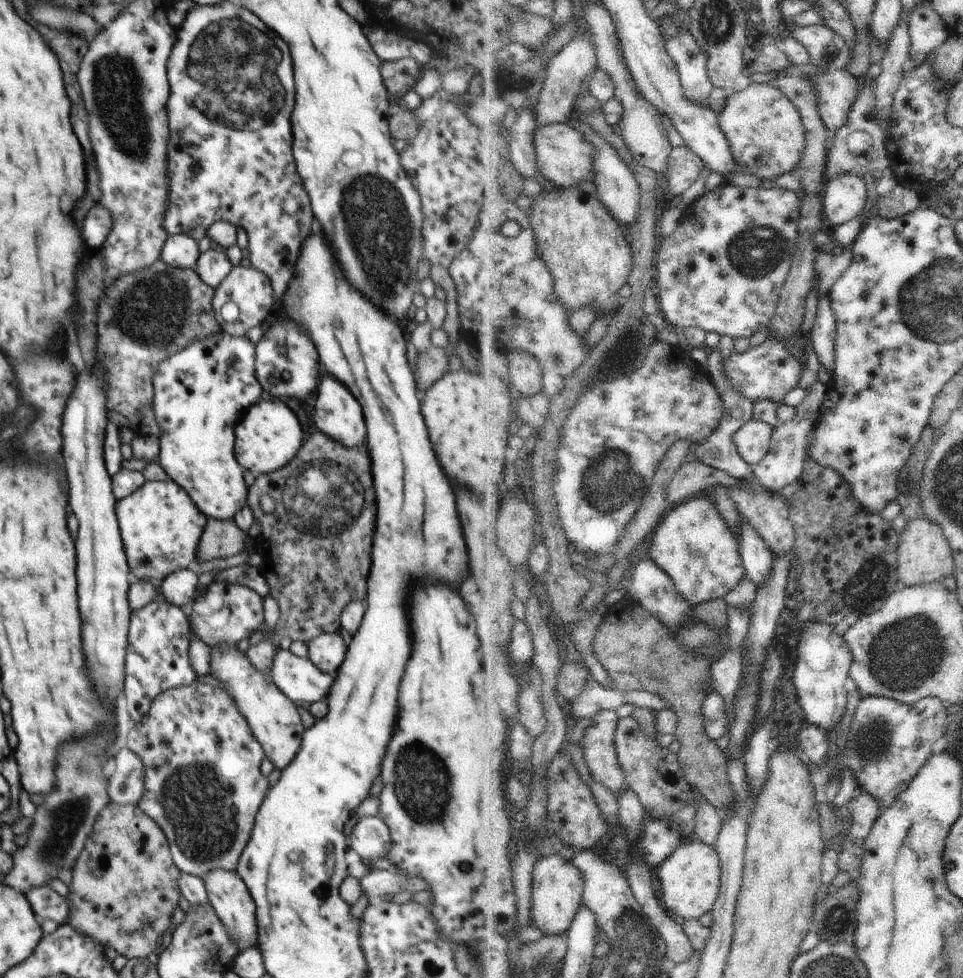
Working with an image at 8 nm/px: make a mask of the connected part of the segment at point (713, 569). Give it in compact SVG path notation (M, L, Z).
M713 496L709 498L690 498L666 513L666 518L658 526L649 549L648 558L655 560L664 572L675 580L679 591L692 602L694 607L699 604L726 598L732 590L736 590L746 579L747 565L741 551L739 536L732 530L724 514L720 512Z

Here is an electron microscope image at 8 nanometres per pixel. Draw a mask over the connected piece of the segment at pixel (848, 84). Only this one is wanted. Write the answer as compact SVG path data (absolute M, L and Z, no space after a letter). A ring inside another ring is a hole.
M882 63L870 66L864 78L854 76L848 69L825 74L810 74L820 92L820 114L824 117L831 135L835 136L850 122L850 112L862 94L862 86L870 80L877 80L883 72Z

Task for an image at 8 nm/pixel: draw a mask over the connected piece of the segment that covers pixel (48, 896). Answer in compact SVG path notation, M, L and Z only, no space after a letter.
M51 887L30 888L28 892L25 892L25 896L39 922L47 920L57 923L58 926L66 922L68 917L67 900L64 900Z

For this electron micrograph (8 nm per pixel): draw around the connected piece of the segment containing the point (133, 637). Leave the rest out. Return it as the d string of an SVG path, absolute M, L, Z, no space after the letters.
M158 594L152 602L131 611L128 646L126 647L126 678L124 696L130 718L137 723L147 715L153 700L172 688L192 684L198 674L192 670L188 648L190 648L190 624L179 606L168 604Z

